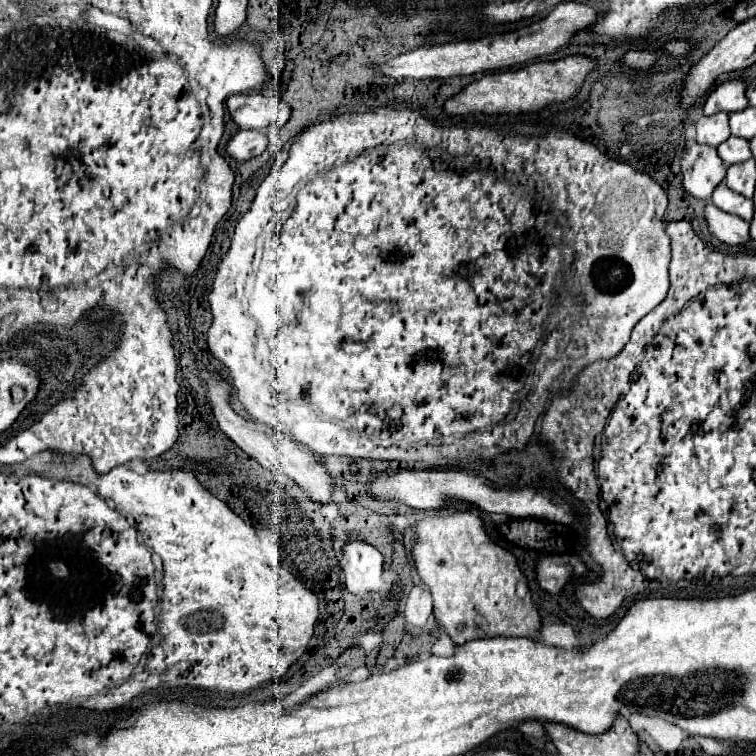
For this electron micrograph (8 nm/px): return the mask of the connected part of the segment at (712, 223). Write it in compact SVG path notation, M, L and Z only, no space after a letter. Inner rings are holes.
M713 204L705 206L705 220L709 224L711 234L725 244L739 246L749 240L749 234L747 234L749 224L745 220L741 220L739 216L731 216L731 214L719 210Z

